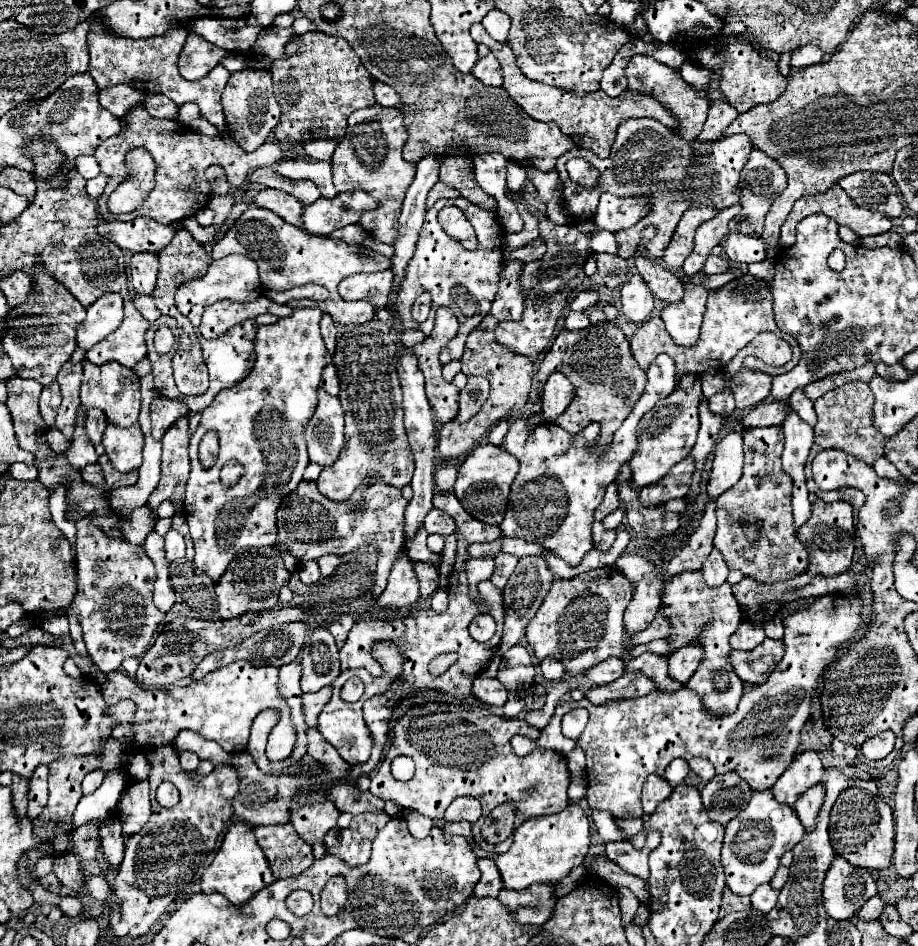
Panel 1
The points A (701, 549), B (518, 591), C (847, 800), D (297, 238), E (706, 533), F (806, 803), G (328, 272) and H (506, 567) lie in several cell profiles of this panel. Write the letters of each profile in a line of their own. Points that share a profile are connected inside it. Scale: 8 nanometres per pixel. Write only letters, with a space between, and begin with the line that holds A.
A E
B
C
D G
F
H

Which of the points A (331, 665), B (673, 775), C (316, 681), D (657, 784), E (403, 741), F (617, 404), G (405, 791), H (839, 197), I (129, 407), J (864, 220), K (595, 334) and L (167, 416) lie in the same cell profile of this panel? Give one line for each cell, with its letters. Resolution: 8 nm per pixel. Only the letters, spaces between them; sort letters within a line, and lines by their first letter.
A C
B
D
E G
F K
H J
I
L

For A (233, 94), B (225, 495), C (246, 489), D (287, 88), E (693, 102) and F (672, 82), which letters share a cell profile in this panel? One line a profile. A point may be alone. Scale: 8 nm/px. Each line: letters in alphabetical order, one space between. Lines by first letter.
A
B C
D
E F

